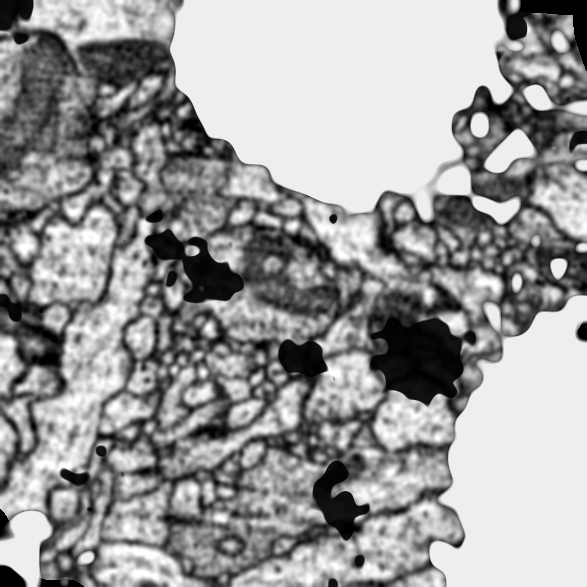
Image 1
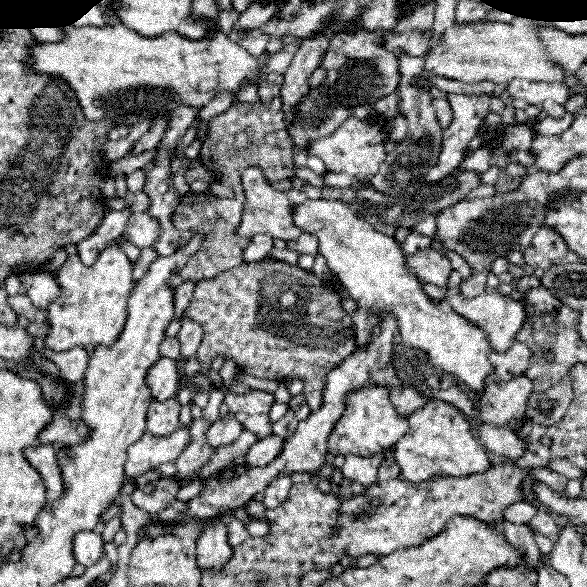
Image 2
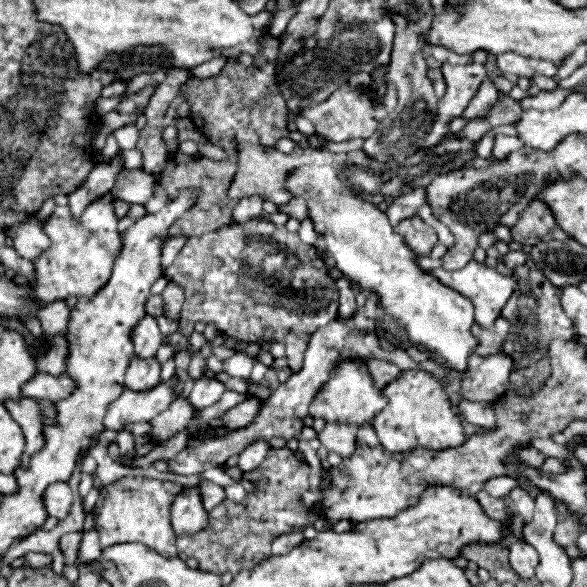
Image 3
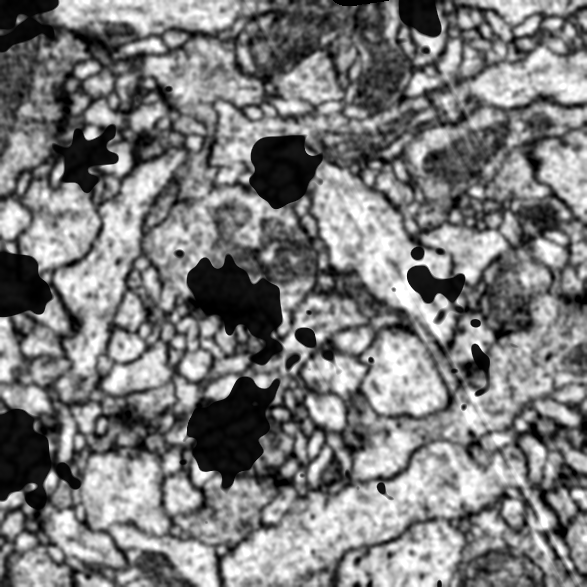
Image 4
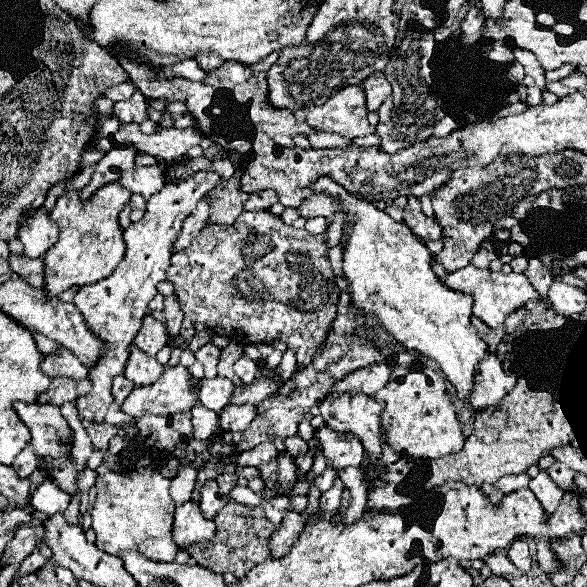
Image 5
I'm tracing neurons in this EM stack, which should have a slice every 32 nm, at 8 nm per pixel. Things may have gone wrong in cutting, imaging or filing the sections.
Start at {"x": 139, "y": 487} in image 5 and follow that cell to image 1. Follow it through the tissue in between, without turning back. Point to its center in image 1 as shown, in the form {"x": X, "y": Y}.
{"x": 144, "y": 519}

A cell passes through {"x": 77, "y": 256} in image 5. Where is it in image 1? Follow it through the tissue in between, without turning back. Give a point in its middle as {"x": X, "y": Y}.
{"x": 74, "y": 264}

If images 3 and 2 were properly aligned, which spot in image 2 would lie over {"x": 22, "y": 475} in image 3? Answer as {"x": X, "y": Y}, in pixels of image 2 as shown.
{"x": 47, "y": 522}

